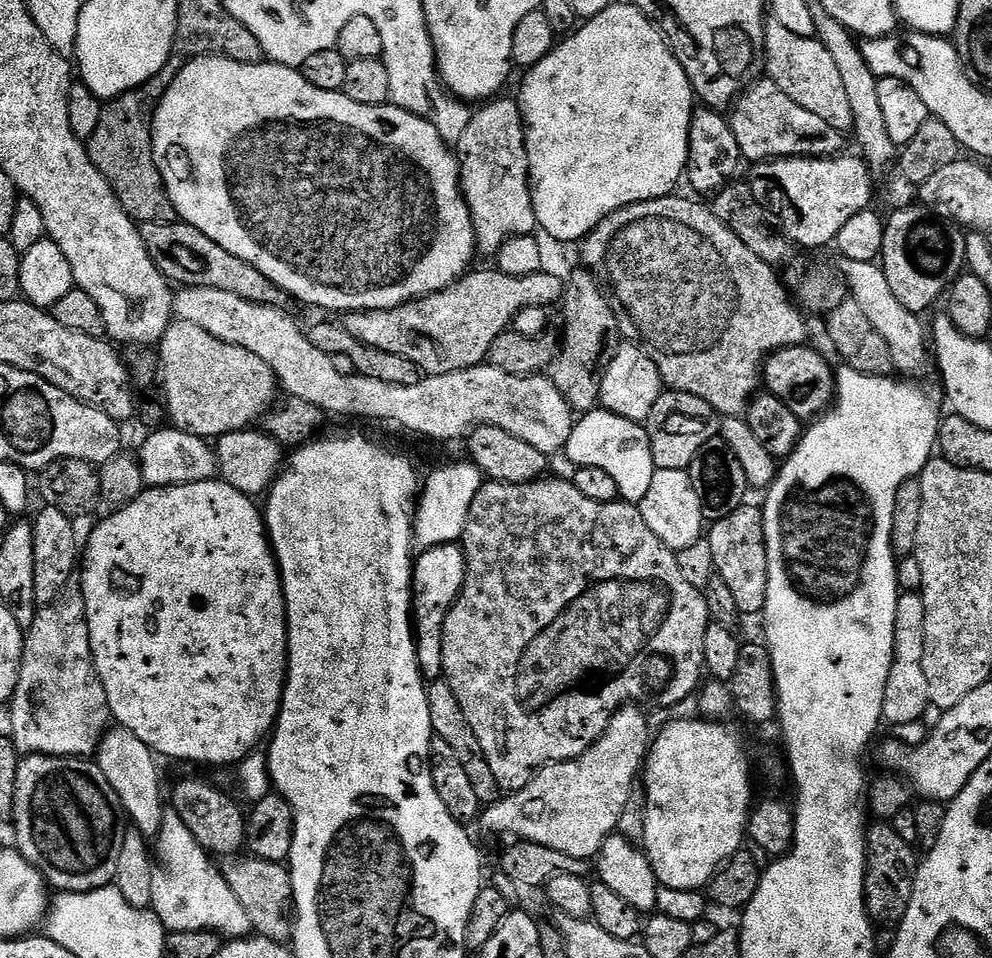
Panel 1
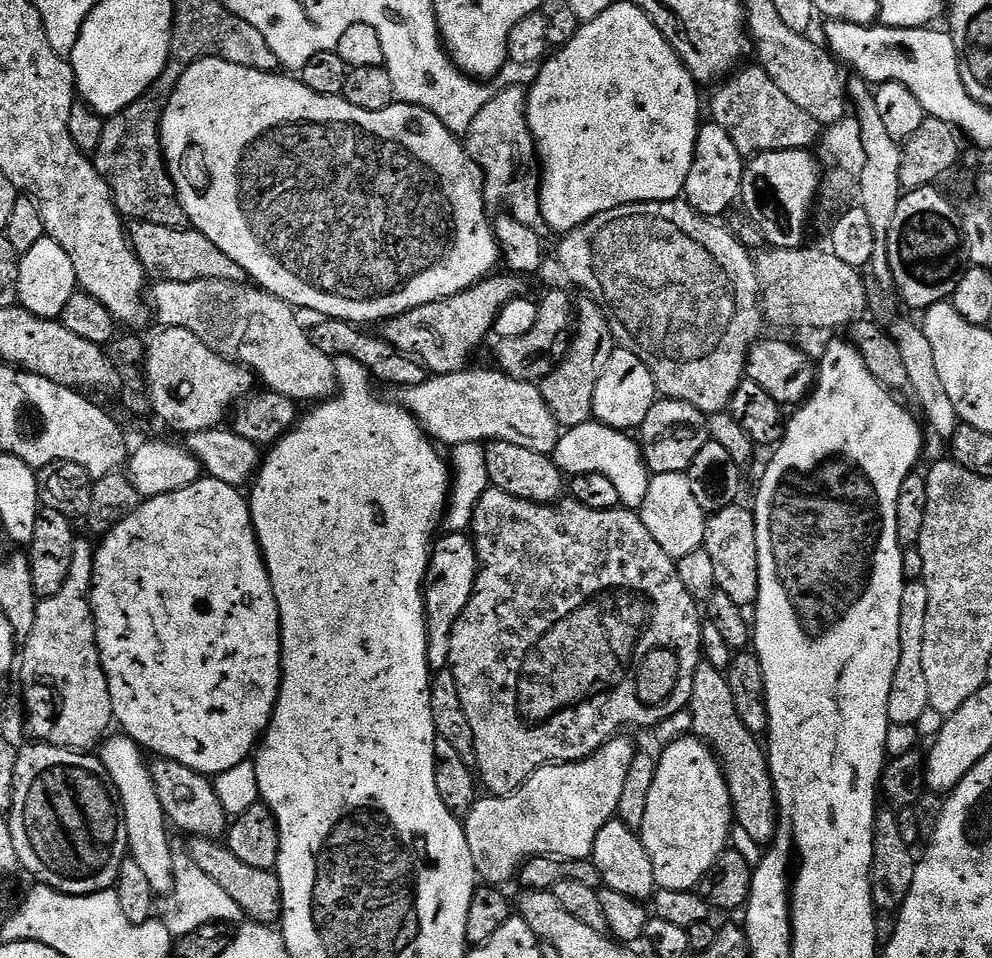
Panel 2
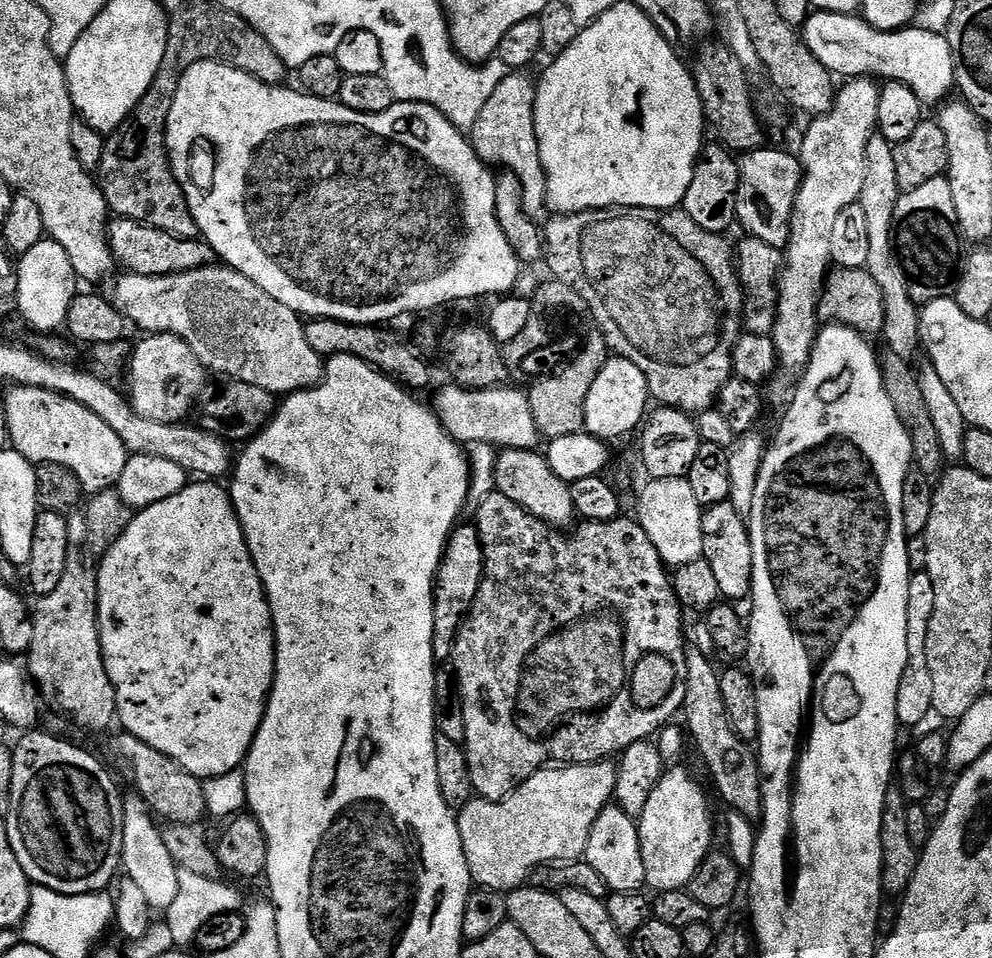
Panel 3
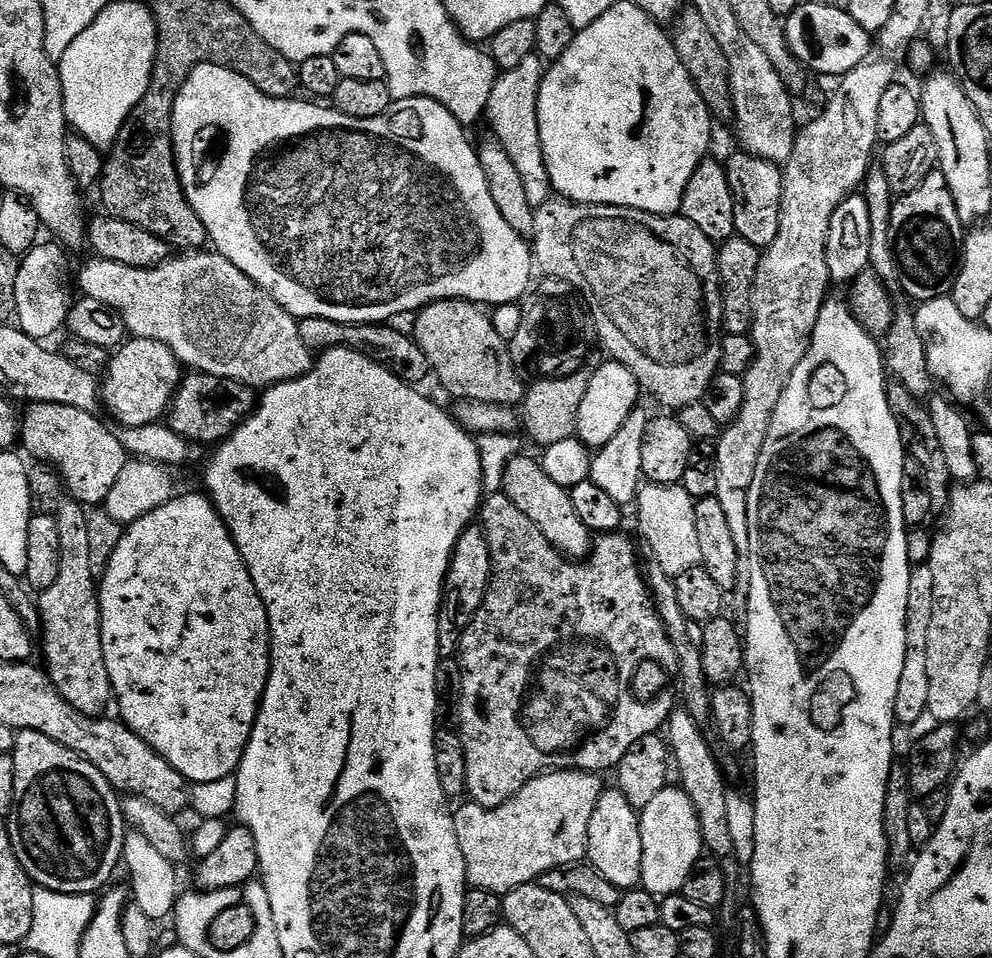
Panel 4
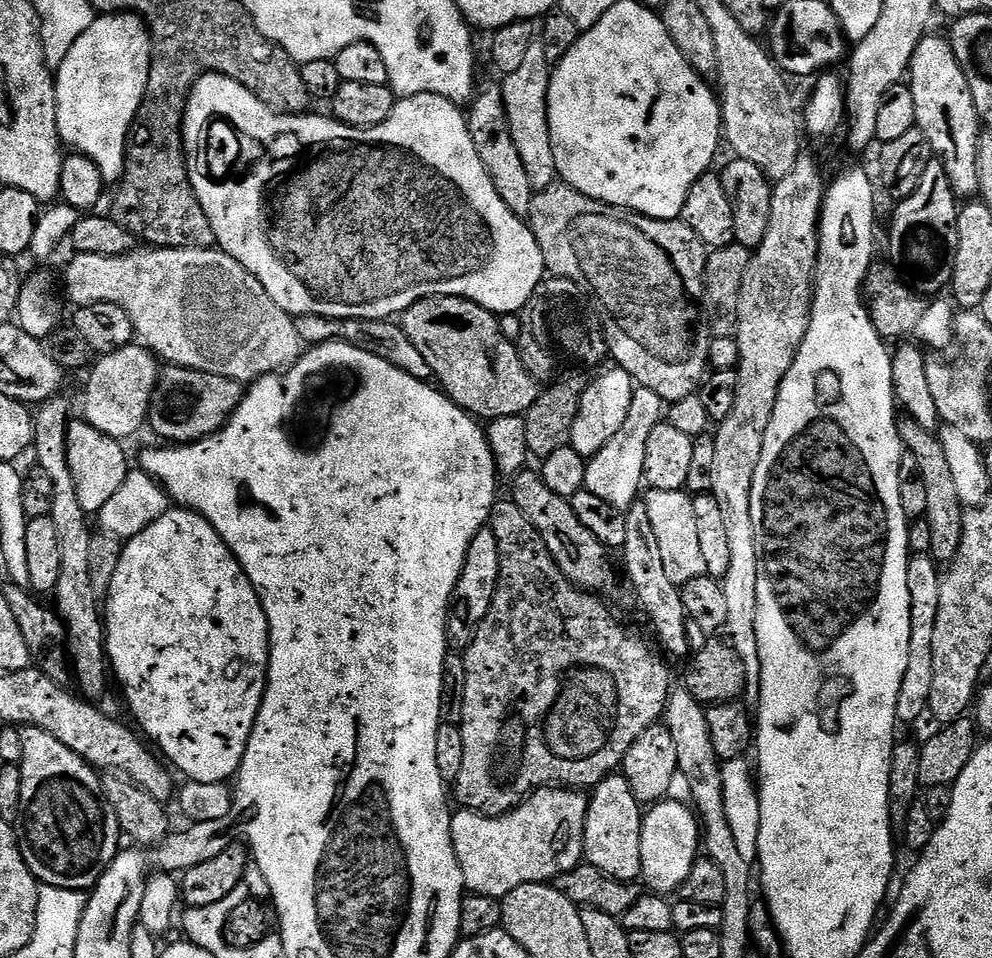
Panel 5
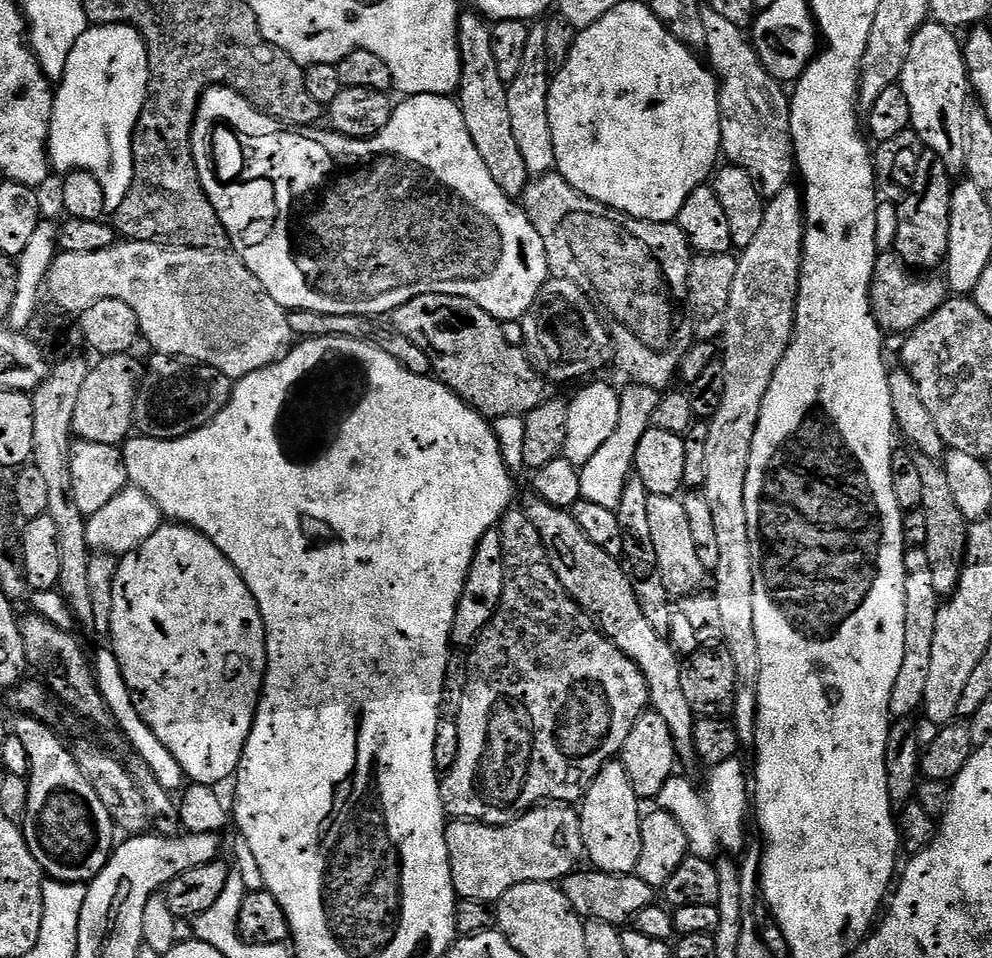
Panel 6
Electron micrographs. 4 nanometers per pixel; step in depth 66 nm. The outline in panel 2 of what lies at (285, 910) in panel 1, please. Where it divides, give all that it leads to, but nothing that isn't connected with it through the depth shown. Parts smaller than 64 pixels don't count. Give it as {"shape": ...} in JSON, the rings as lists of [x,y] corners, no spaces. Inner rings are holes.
{"shape":[[[194,836],[187,841],[186,851],[188,857],[199,866],[209,878],[214,878],[234,902],[238,902],[241,913],[249,921],[256,921],[259,924],[275,925],[279,921],[282,913],[280,903],[282,894],[280,893],[280,883],[275,871],[258,870],[258,866],[246,866],[242,858],[234,858],[234,854],[223,843],[211,840],[205,836]]]}

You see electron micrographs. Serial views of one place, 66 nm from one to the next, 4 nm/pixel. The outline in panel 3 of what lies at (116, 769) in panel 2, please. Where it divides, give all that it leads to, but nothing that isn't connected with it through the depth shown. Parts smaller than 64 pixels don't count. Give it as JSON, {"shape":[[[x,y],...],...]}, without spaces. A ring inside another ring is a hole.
{"shape":[[[129,795],[124,802],[123,814],[123,858],[121,865],[127,879],[137,883],[149,900],[153,911],[165,912],[174,902],[180,881],[180,869],[166,849],[163,831],[156,828],[157,821],[148,811],[140,796]]]}

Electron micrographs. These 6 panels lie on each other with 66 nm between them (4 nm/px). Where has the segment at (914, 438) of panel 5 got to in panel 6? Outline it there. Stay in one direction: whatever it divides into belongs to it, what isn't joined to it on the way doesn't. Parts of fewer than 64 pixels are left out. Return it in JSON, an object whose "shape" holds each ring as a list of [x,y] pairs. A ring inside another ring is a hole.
{"shape":[[[917,455],[918,475],[922,477],[922,502],[920,508],[926,516],[926,542],[923,546],[926,558],[930,558],[930,575],[934,581],[934,590],[942,598],[951,597],[960,587],[960,575],[964,569],[964,555],[968,549],[969,521],[958,508],[957,499],[950,490],[946,470],[939,459]]]}

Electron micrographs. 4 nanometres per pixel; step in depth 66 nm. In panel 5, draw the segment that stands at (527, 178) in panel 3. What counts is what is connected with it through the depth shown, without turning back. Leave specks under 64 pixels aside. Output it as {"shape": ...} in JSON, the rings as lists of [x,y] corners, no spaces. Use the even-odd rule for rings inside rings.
{"shape":[[[534,42],[530,46],[530,50],[526,50],[526,58],[523,60],[522,66],[518,66],[518,70],[507,73],[502,80],[510,134],[514,138],[514,146],[518,146],[518,155],[521,156],[522,162],[526,162],[526,174],[530,174],[530,182],[536,192],[546,190],[558,180],[554,162],[554,146],[550,146],[550,122],[548,121],[548,87],[551,77],[552,68],[546,60],[546,51],[543,50],[540,42]]]}

